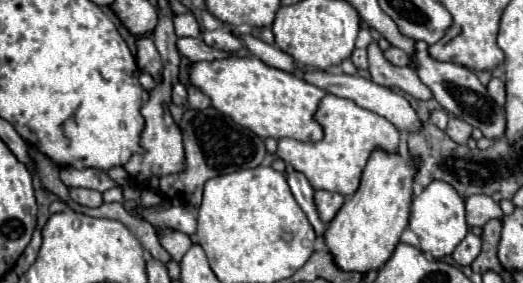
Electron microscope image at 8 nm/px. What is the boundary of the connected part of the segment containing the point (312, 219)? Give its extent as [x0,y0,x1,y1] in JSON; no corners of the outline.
[287,172,327,236]

